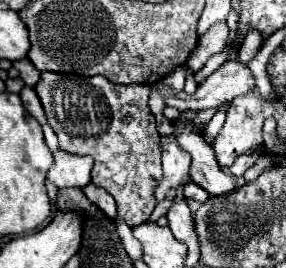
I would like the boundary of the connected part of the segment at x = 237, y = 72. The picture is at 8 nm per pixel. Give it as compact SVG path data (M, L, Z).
M232 58L222 64L212 76L208 76L194 94L174 92L162 82L158 82L156 86L164 94L168 106L174 106L178 110L204 110L218 108L224 102L231 102L237 96L247 94L255 84L254 74L248 64Z

